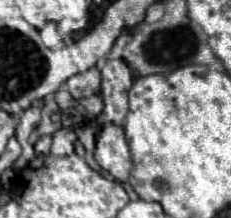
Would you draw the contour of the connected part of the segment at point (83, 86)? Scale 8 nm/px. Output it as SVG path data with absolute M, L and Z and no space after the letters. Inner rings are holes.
M92 67L86 73L80 73L80 75L70 77L66 81L66 87L68 87L68 91L70 91L70 95L74 99L84 99L84 97L90 97L90 95L98 93L100 91L100 83L102 83L100 69L98 67Z

